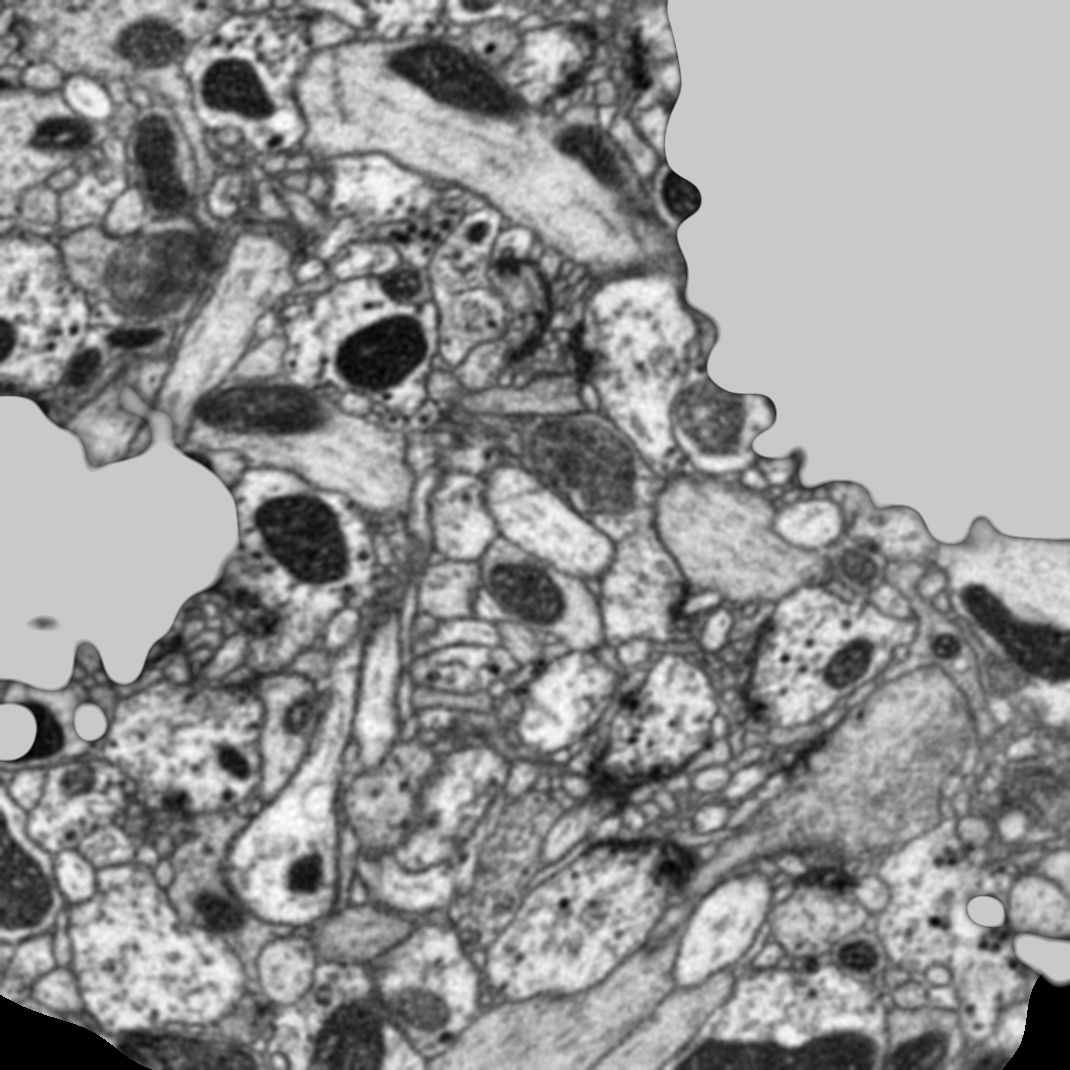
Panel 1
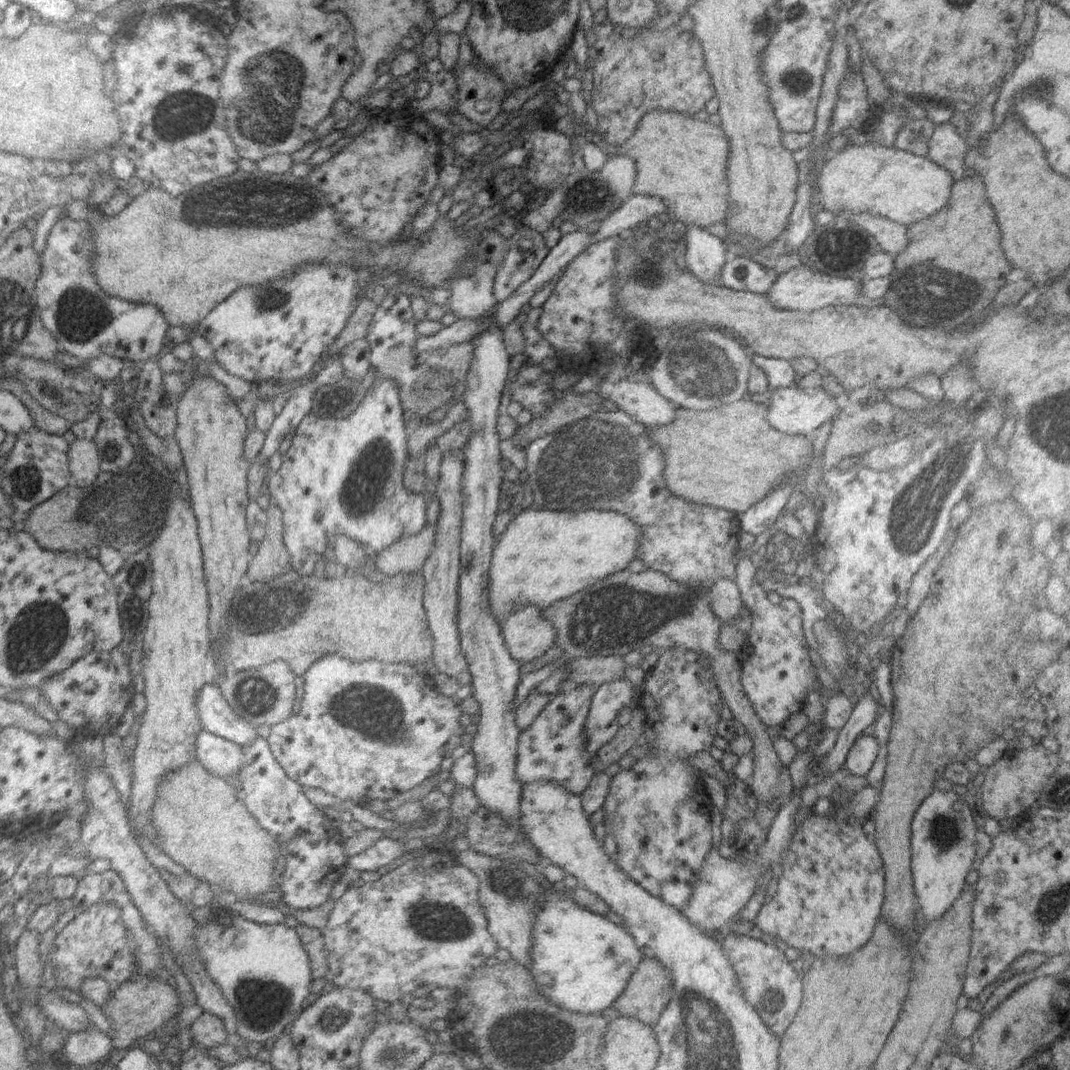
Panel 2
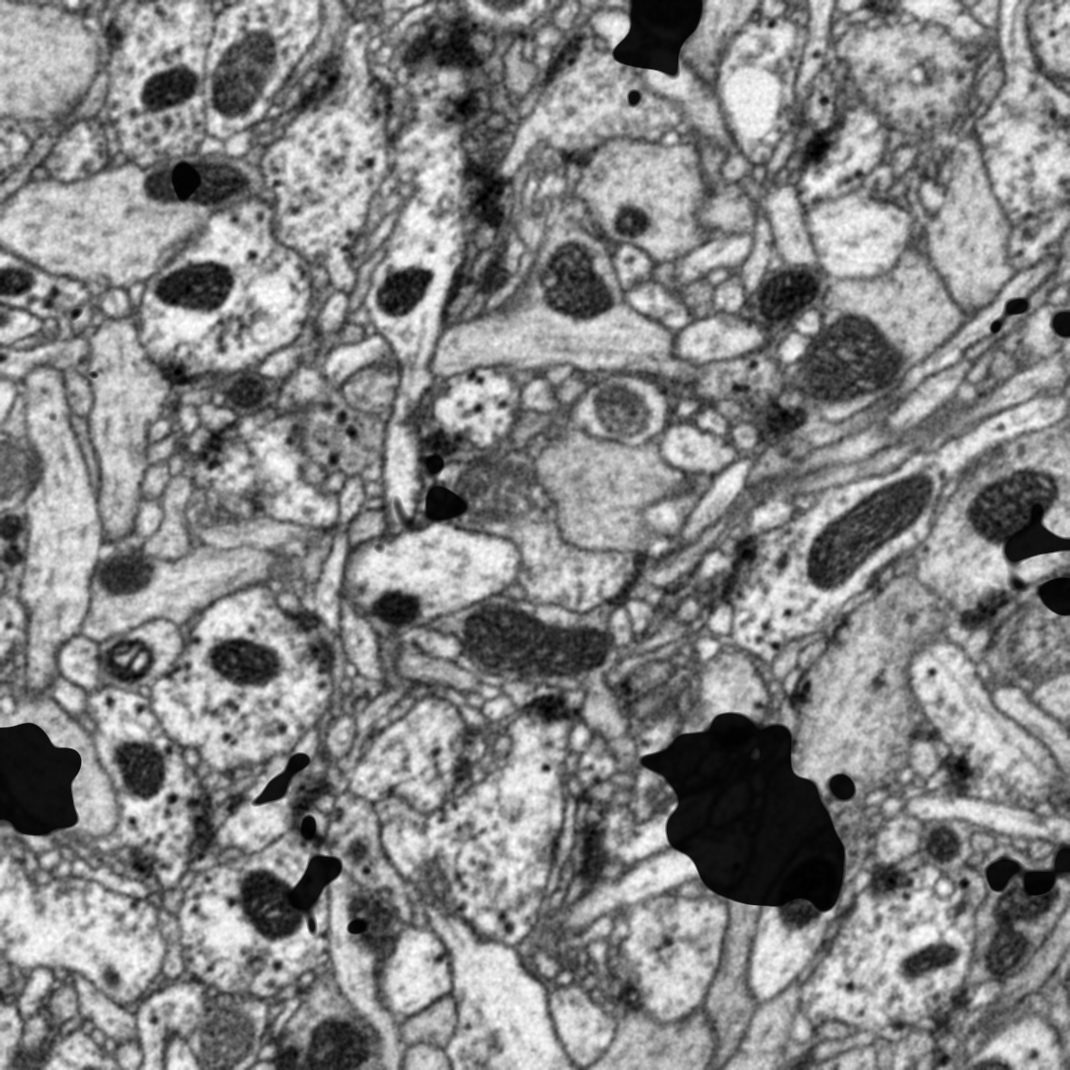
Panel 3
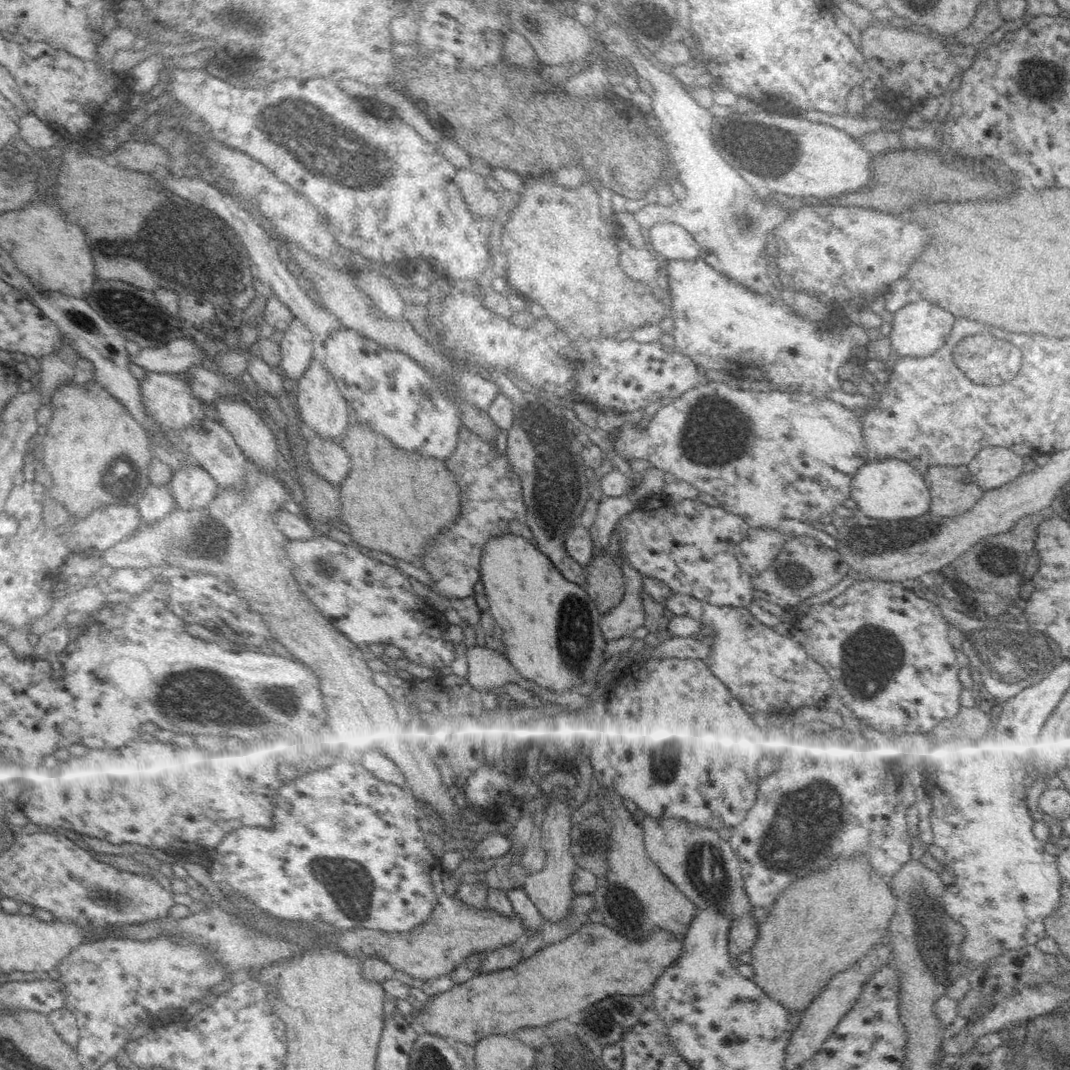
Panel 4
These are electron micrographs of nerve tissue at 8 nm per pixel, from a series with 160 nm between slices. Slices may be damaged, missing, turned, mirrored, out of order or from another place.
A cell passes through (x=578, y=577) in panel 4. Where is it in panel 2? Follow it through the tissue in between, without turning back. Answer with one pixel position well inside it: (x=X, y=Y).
(x=622, y=613)

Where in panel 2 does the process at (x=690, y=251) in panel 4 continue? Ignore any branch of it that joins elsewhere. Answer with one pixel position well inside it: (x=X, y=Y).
(x=863, y=754)

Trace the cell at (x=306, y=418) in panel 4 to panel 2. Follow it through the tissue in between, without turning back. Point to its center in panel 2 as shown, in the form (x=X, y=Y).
(x=796, y=411)

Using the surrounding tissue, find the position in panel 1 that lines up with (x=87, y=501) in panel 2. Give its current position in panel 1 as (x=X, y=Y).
(x=109, y=243)

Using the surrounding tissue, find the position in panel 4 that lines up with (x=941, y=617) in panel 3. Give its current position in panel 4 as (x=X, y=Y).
(x=402, y=29)

